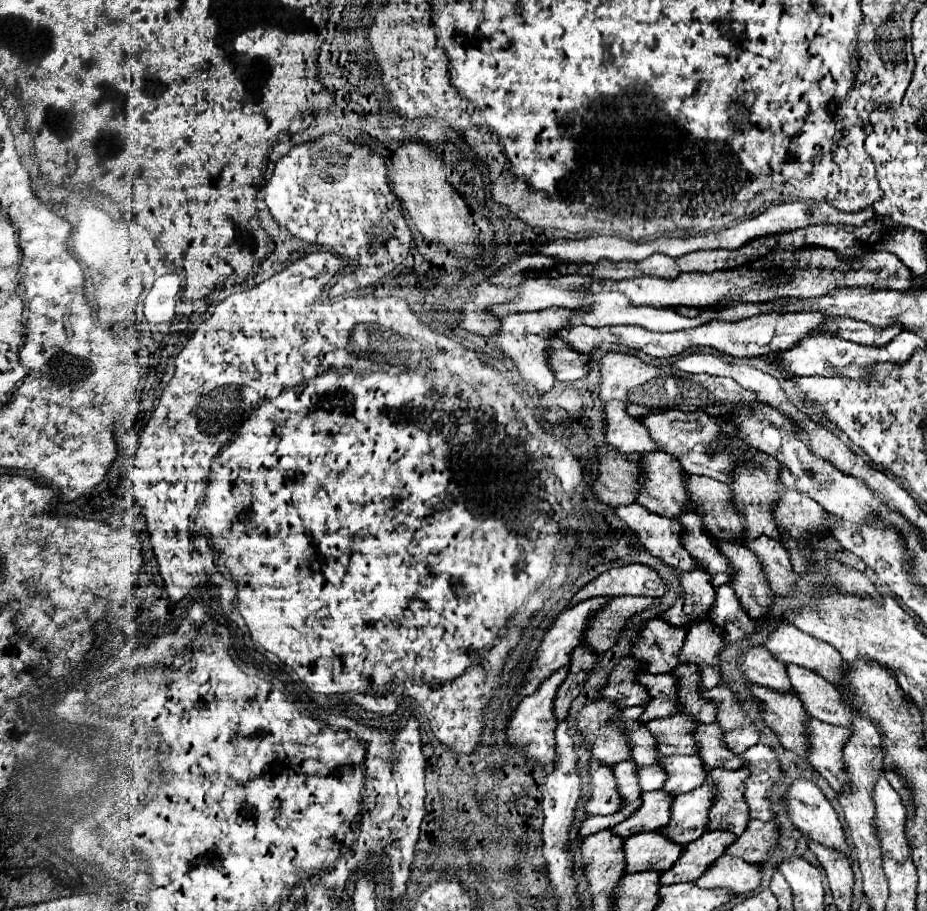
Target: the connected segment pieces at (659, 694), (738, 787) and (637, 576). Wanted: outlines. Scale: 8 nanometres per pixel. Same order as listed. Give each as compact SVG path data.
M637 673L635 681L651 693L651 701L643 705L643 721L669 717L677 713L677 679L673 675L649 675L649 673Z
M711 769L707 779L715 783L715 797L709 811L707 831L731 831L743 833L749 821L749 807L743 799L743 781L747 779L747 769L727 771L727 769Z
M633 563L597 575L593 581L583 585L575 593L575 597L571 597L569 607L591 597L617 597L617 595L661 597L663 593L665 593L665 585L657 577L657 573L645 565Z

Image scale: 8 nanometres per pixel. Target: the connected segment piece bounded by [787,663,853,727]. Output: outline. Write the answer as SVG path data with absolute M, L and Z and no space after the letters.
M787 665L787 677L791 679L793 691L803 701L807 713L819 721L827 721L831 725L847 725L853 709L843 703L835 685L827 683L817 673L801 665Z

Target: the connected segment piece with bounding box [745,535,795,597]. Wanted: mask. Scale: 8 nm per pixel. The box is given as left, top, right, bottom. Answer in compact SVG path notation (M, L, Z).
M759 535L757 539L745 543L751 553L759 559L763 567L763 575L775 595L791 595L791 585L795 583L793 567L789 561L789 553L779 541L771 541L767 535Z

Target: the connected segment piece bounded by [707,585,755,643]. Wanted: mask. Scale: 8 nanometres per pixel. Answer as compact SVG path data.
M719 585L715 589L715 603L707 613L707 619L719 627L727 643L735 643L755 629L755 621L747 617L729 585Z

